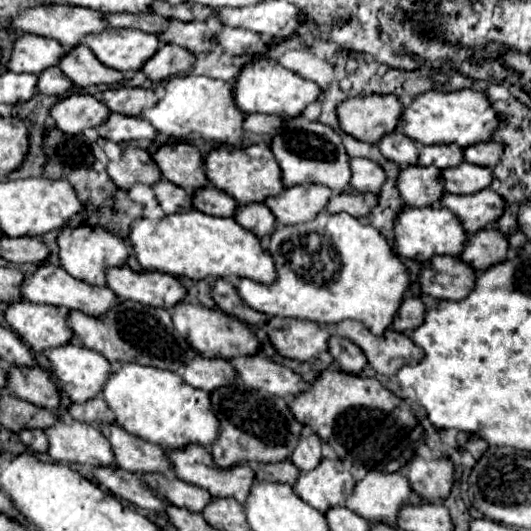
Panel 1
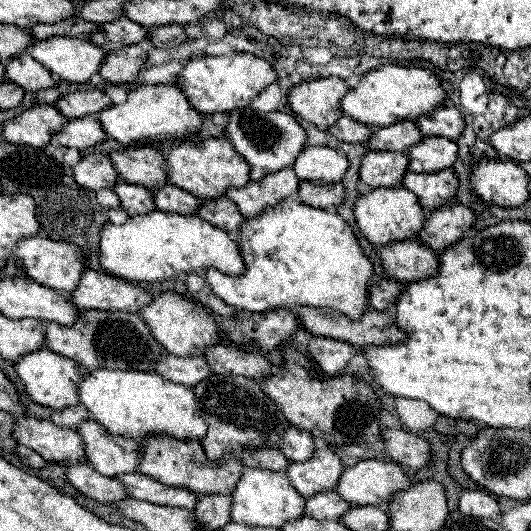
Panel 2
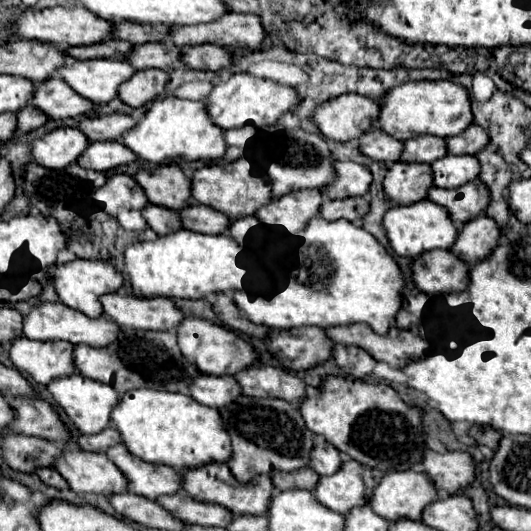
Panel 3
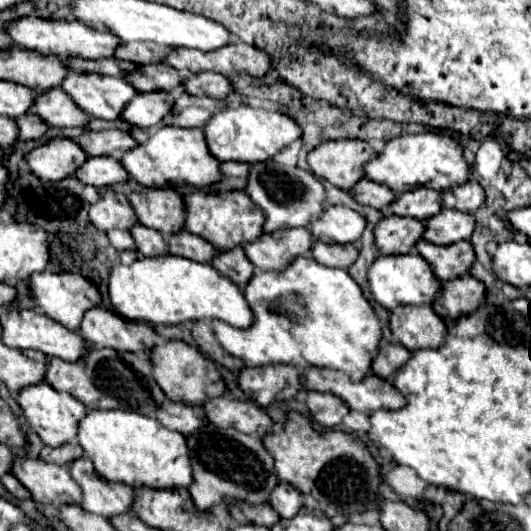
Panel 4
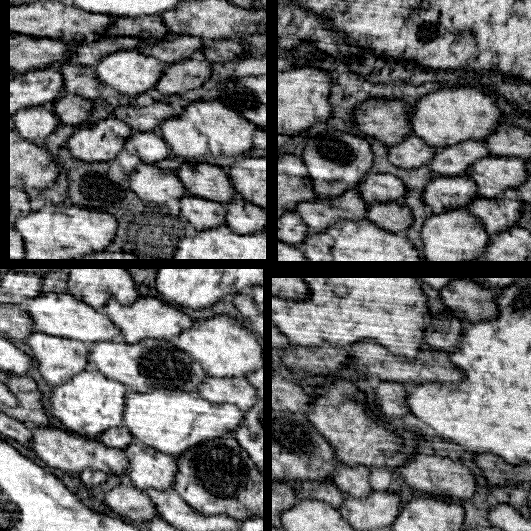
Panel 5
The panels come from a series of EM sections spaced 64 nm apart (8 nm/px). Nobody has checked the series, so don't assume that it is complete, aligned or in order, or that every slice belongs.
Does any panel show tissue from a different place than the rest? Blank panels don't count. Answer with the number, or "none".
none

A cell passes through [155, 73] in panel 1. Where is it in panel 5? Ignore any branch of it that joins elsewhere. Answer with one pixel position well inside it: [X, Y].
[184, 75]

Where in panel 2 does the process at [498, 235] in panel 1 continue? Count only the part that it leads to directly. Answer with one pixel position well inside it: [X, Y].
[446, 226]

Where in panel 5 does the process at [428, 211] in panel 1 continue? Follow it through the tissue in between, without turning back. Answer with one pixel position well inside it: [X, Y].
[454, 237]

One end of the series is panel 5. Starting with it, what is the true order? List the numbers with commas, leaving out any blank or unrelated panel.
5, 2, 4, 3, 1

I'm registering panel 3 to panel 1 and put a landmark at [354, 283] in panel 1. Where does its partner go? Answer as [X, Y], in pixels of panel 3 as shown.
[359, 287]

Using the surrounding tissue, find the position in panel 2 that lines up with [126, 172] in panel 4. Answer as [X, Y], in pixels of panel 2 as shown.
[112, 133]

